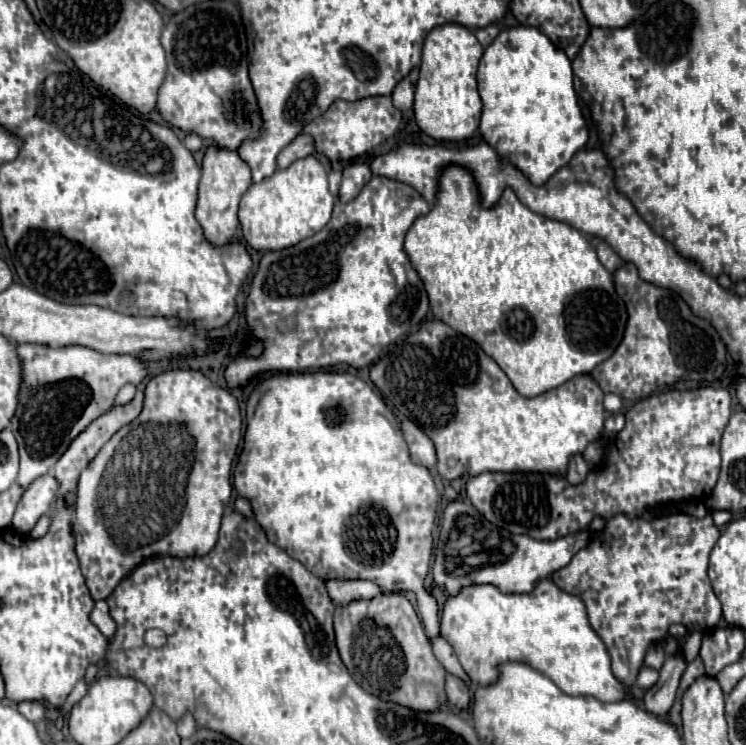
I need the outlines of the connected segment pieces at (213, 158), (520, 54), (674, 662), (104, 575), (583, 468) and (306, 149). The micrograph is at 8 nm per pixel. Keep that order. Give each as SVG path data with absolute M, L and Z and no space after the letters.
M210 147L204 155L202 163L202 179L198 187L198 203L196 203L196 219L204 229L204 239L216 247L224 247L234 241L238 229L238 203L246 189L250 187L250 169L242 159L238 159L236 151L226 151L218 147Z
M518 25L500 31L500 35L484 49L480 59L478 91L484 103L480 133L490 143L490 147L502 155L502 159L510 159L510 163L514 163L534 185L544 185L560 167L570 163L570 159L588 141L588 125L572 87L570 59L536 27Z
M674 655L674 657L666 659L666 663L660 669L660 677L658 677L656 685L650 687L642 699L644 709L648 713L662 717L670 711L684 669L686 669L686 661L682 657Z
M170 369L164 373L158 373L148 379L146 389L144 389L144 407L138 419L122 427L96 455L94 463L82 471L80 481L78 481L78 497L76 497L76 511L74 511L74 537L76 537L76 555L80 561L82 575L86 579L86 585L90 589L90 595L94 601L106 599L114 587L142 561L148 559L150 555L206 555L218 541L218 529L220 529L220 519L224 513L224 507L230 503L232 497L232 483L230 483L230 471L232 471L232 461L236 457L238 445L242 439L242 417L240 417L240 407L232 391L214 385L206 375L200 371L192 369Z
M576 453L570 457L566 479L568 479L568 483L582 483L582 479L586 479L588 471L590 471L588 463L584 461L584 457L580 453Z
M298 135L292 143L288 143L276 157L278 169L286 169L292 161L308 157L314 153L314 141L310 139L310 135Z

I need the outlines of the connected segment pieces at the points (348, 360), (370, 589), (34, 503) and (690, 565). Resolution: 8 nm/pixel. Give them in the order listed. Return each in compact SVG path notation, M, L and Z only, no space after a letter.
M372 177L354 201L334 205L332 219L322 231L294 247L264 253L246 297L246 323L252 329L250 333L262 341L264 351L262 357L244 357L230 363L224 373L228 387L244 385L260 371L320 371L342 363L356 369L368 367L386 345L404 333L416 331L430 305L424 285L402 245L412 221L426 211L430 211L430 205L410 185L386 177Z
M326 579L326 589L332 601L338 605L350 603L354 599L372 599L380 593L374 583L362 579Z
M42 475L34 483L30 483L30 487L26 487L18 501L12 527L28 533L36 525L36 521L50 511L50 505L56 499L56 491L58 483L52 475Z
M616 515L606 521L600 535L596 535L584 549L580 549L572 561L552 575L552 581L566 593L578 595L588 611L592 629L604 641L608 655L612 659L614 677L630 689L636 685L638 671L642 667L648 645L660 641L672 623L682 623L688 629L702 627L714 629L722 617L720 601L708 579L708 557L718 541L718 527L712 523L712 517L694 519L690 515L670 515L654 521L646 519L626 519Z

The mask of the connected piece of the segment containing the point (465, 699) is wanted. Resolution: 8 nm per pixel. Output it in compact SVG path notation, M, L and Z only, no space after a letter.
M452 673L446 675L446 695L448 695L448 701L452 701L458 709L470 707L470 699L472 699L470 687Z

